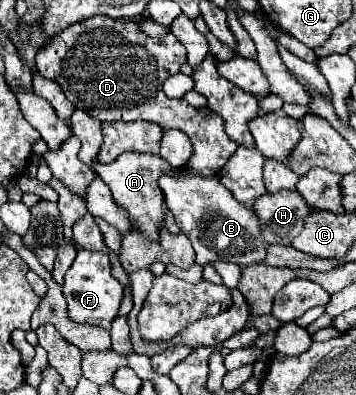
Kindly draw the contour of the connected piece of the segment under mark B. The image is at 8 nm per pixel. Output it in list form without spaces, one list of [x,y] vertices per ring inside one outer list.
[[[182,168],[182,176],[178,178],[162,176],[160,188],[176,224],[190,238],[196,260],[230,260],[238,266],[248,266],[266,258],[266,242],[262,240],[258,216],[254,216],[252,208],[240,204],[218,178],[190,176],[186,168]]]

